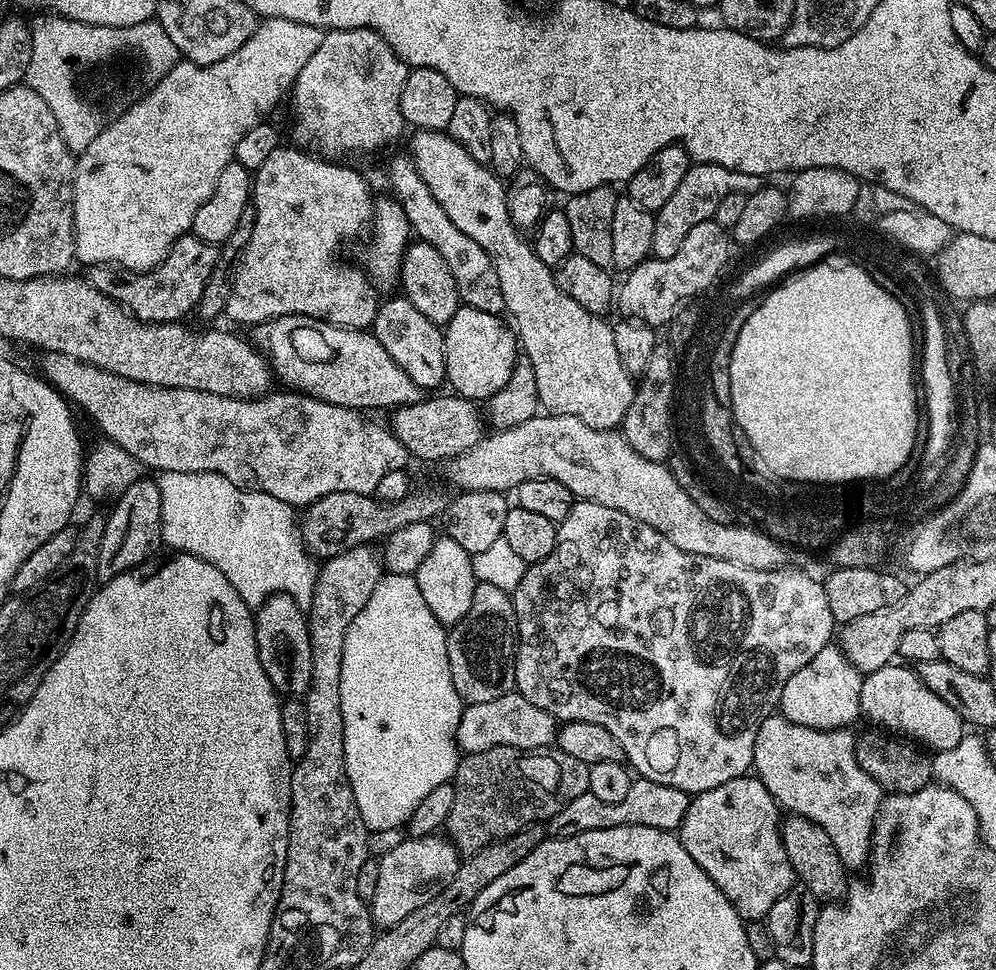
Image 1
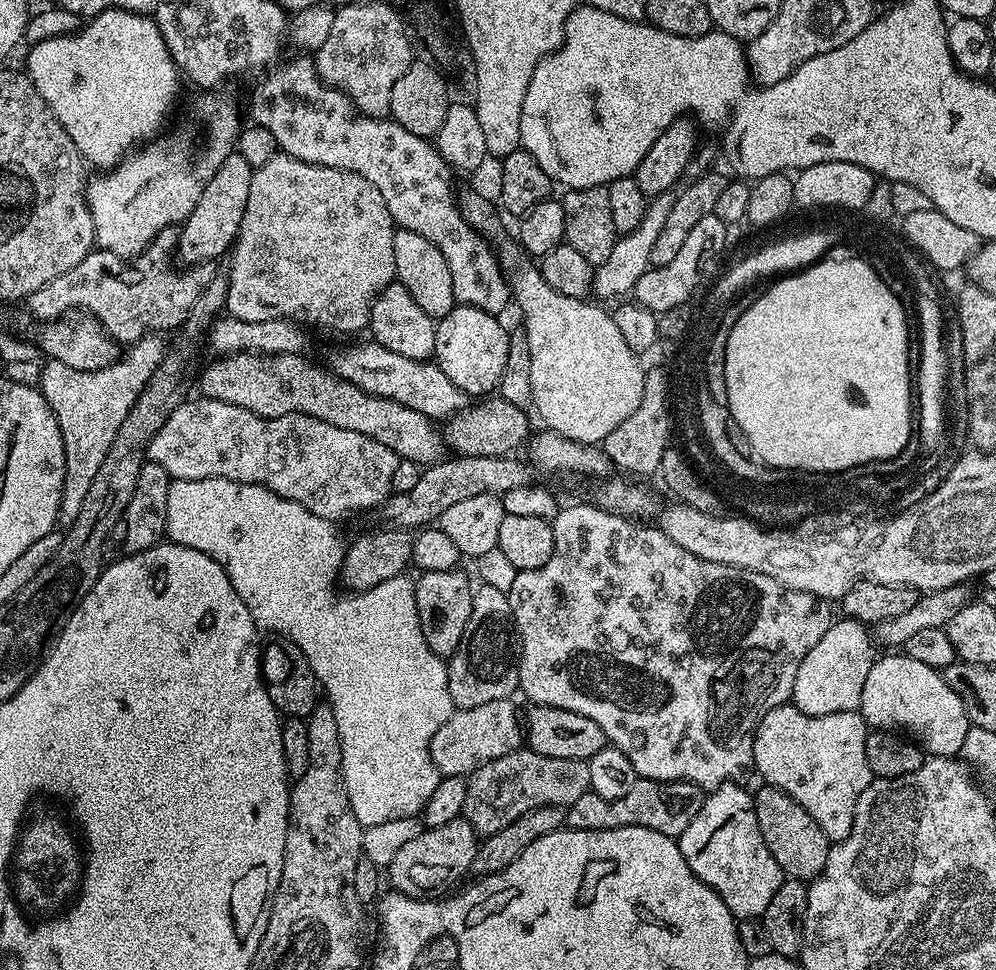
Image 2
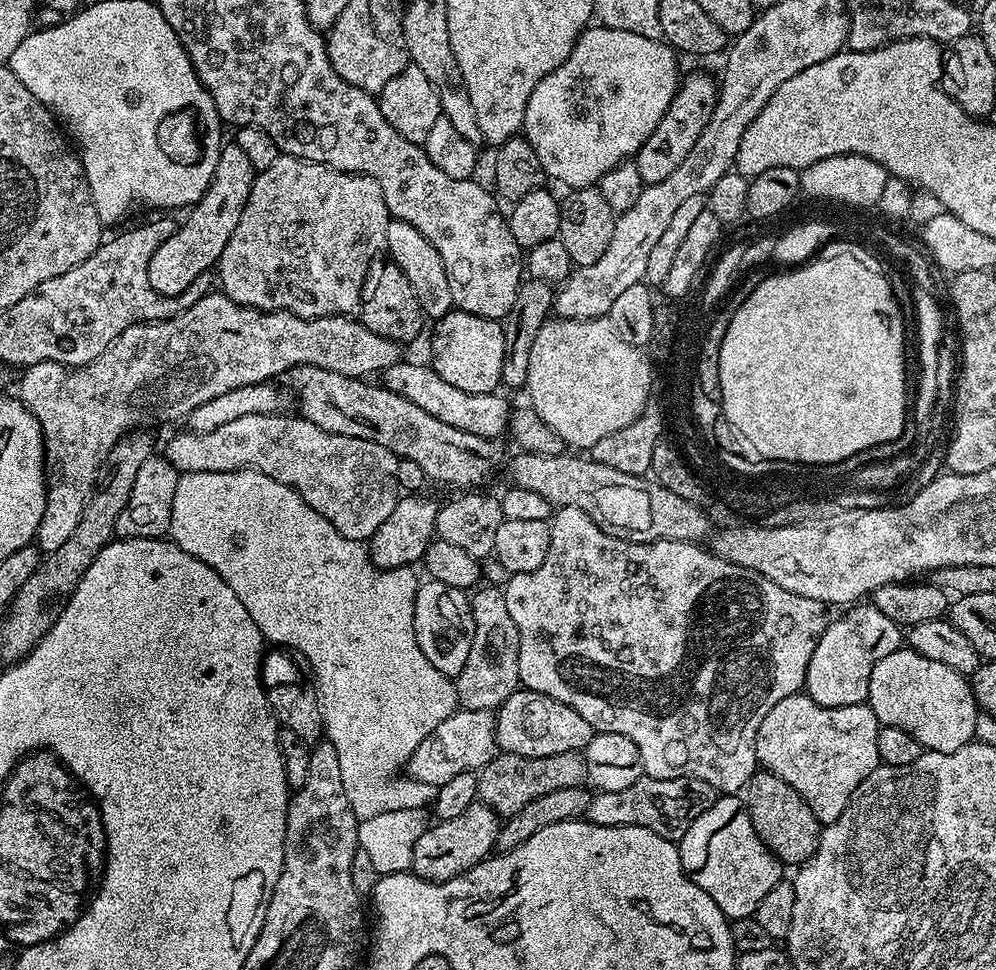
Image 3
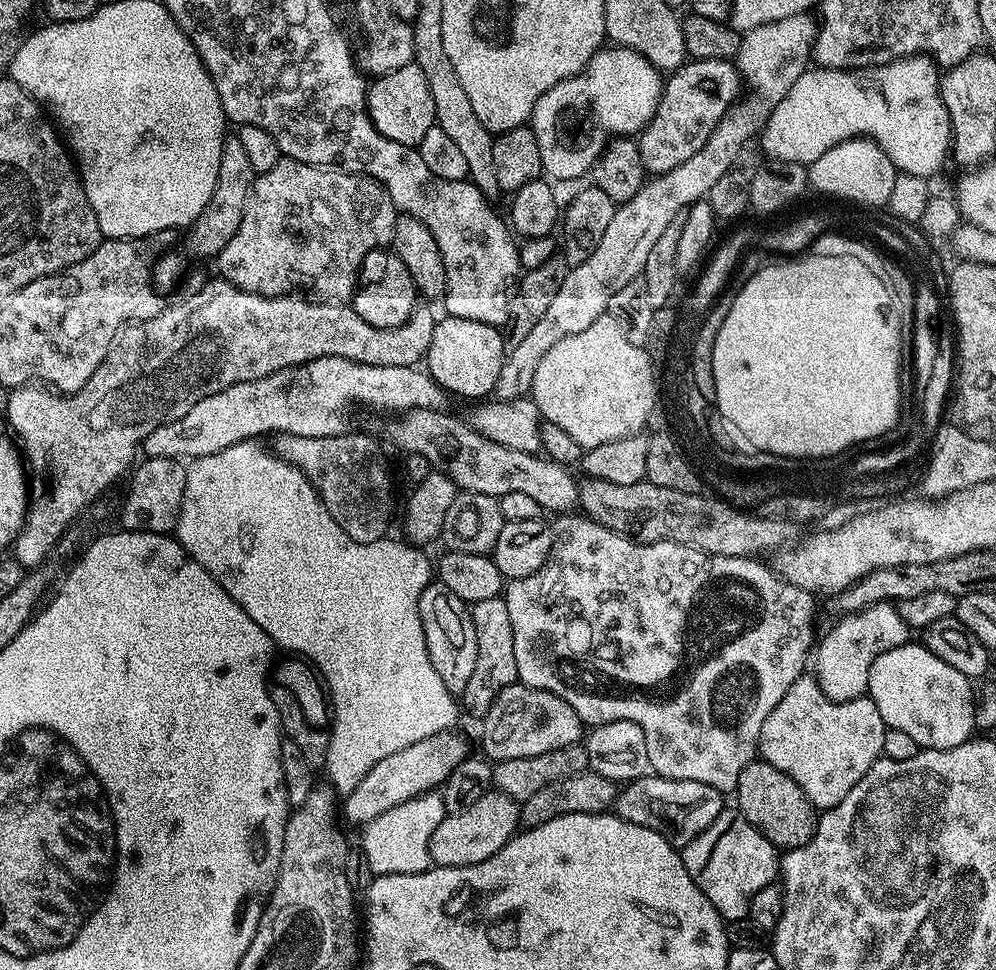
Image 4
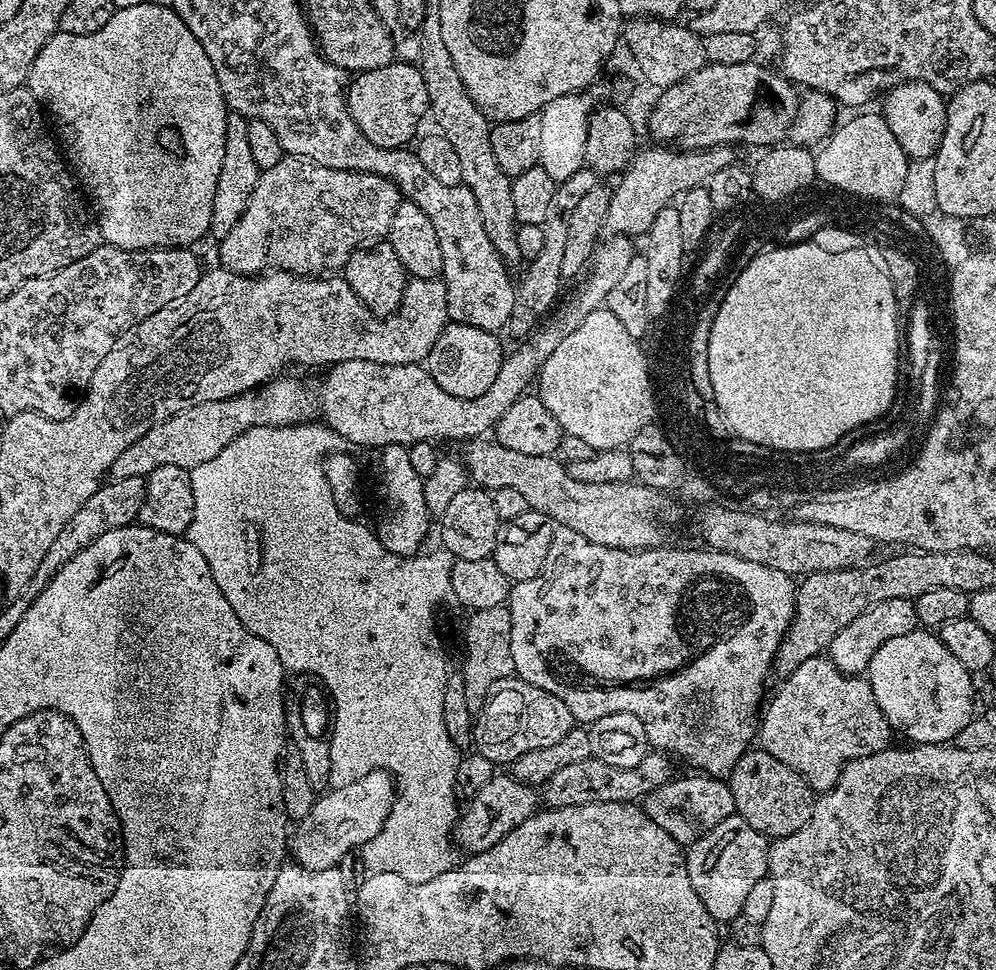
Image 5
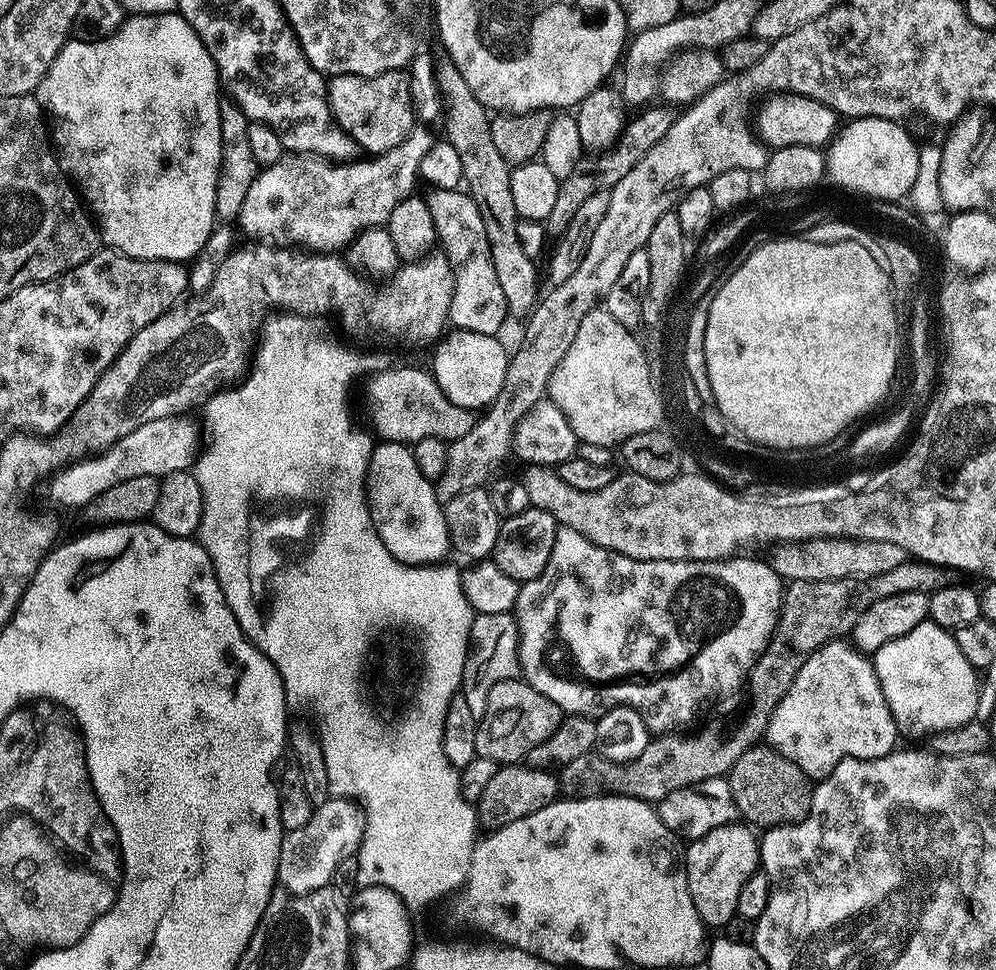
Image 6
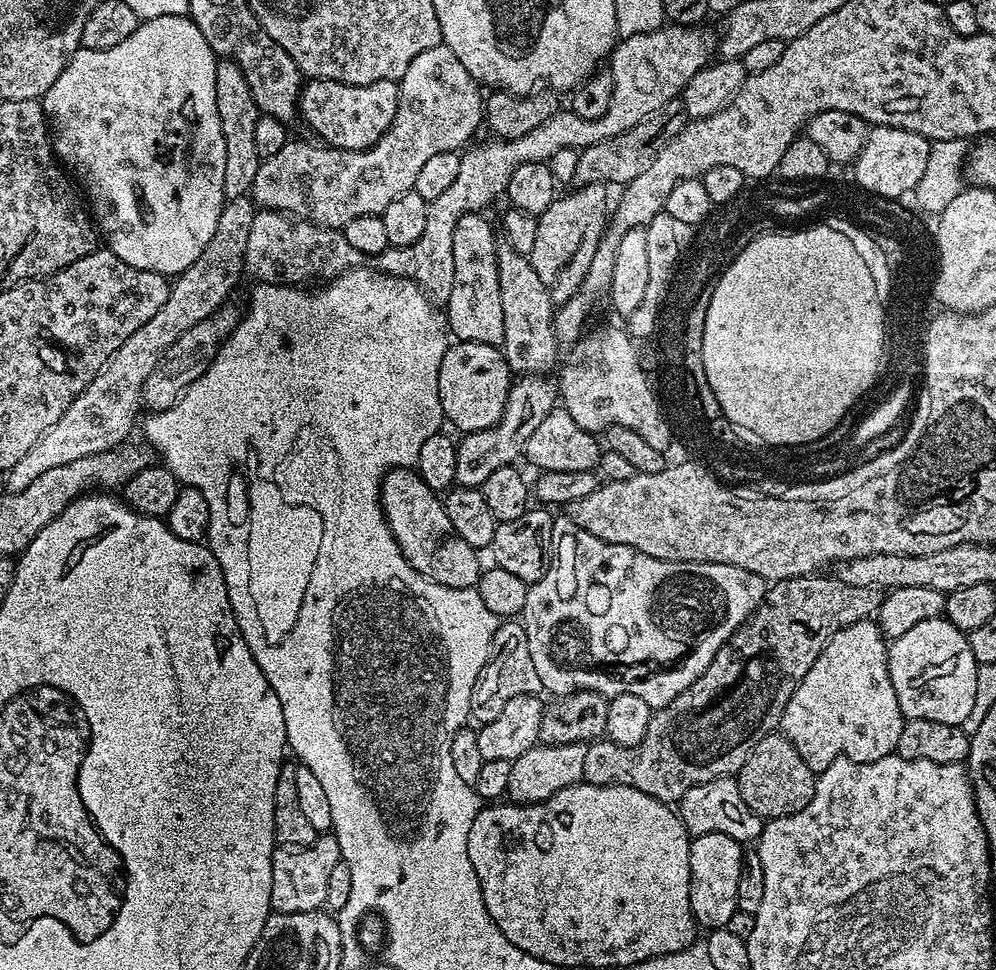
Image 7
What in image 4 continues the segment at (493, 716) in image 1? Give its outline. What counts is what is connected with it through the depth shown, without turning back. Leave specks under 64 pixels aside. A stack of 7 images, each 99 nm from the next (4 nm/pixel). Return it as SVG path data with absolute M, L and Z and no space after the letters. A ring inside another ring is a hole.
M452 730L440 732L437 736L416 742L414 746L386 754L386 758L379 760L362 778L362 782L358 782L358 786L343 797L342 816L352 824L363 826L378 818L378 814L386 814L386 810L394 810L394 806L443 785L454 766L458 766L458 762L462 762L470 752L463 738L454 733Z

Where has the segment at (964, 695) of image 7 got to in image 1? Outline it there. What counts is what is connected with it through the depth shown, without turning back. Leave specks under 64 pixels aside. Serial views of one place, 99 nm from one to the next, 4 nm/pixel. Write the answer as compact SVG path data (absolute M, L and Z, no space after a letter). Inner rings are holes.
M888 663L864 676L860 703L863 719L873 720L877 729L899 734L925 749L932 748L933 753L958 746L966 734L966 721L954 710L954 706L946 706L946 702L942 702L942 698L938 698L926 682L922 682L915 670L898 663Z

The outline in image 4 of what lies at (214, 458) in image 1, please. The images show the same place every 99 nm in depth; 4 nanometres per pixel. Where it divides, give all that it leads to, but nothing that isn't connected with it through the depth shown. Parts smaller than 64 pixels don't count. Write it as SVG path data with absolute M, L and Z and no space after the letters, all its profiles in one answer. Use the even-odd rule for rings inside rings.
M347 431L342 436L275 437L275 451L287 459L316 487L324 499L324 510L354 542L369 544L385 539L388 523L392 520L392 476L384 465L380 448L368 436L354 436Z

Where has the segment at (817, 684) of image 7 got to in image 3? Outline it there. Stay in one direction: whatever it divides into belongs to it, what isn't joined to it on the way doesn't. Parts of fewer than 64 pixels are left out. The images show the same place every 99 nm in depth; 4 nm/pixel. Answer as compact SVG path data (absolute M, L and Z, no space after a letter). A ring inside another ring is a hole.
M797 694L782 698L778 706L770 709L770 714L762 718L762 726L758 726L756 735L756 763L761 769L770 774L778 774L782 782L794 786L798 794L814 810L821 825L832 824L846 810L848 799L862 786L866 778L875 768L879 768L880 755L878 754L878 734L882 725L874 710L867 703L854 706L838 706L827 708L818 706L807 694Z

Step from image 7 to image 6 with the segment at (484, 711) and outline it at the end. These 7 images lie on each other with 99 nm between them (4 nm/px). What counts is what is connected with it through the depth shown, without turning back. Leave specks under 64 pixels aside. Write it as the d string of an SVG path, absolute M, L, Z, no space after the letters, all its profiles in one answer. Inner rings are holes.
M512 612L502 614L479 614L472 621L471 652L464 667L462 695L472 715L479 718L484 715L490 690L498 686L498 682L517 679L521 675L520 667L520 631L516 625L516 617Z

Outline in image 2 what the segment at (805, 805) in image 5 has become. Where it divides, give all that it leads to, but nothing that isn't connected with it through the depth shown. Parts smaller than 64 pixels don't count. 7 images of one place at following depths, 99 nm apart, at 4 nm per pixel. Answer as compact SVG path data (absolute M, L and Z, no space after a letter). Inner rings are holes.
M761 783L760 789L755 789L752 801L758 818L758 830L762 830L762 842L766 842L766 850L774 854L774 862L789 877L805 882L811 882L822 874L826 866L830 841L828 835L806 814L806 809L786 790L778 790L773 784Z

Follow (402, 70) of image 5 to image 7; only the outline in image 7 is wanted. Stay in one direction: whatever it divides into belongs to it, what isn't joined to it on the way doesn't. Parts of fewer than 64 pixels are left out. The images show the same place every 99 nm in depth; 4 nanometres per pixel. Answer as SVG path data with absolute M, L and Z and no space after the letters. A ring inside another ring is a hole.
M309 79L303 85L299 115L321 136L329 148L345 148L362 152L375 146L394 122L398 110L400 86L394 80L379 80L373 84L343 84L333 80ZM324 139L324 140L323 140Z

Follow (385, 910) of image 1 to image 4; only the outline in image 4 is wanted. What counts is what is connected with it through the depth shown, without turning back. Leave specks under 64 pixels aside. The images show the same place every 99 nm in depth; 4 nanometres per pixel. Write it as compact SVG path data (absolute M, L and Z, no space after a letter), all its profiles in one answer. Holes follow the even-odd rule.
M490 790L478 798L478 802L466 806L466 810L449 812L438 822L434 838L430 838L432 864L441 868L461 868L478 862L486 862L506 842L510 842L521 827L520 804L505 792Z

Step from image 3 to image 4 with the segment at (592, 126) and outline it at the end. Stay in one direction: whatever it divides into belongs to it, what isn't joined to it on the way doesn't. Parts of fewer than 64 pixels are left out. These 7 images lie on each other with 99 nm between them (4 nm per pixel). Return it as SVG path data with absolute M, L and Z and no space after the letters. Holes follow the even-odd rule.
M619 46L601 47L577 76L558 81L554 87L546 90L546 94L538 98L534 106L530 127L534 138L538 138L544 172L553 181L576 180L583 172L585 175L604 151L610 137L631 137L652 121L660 101L661 87L660 69L653 66L642 53Z

